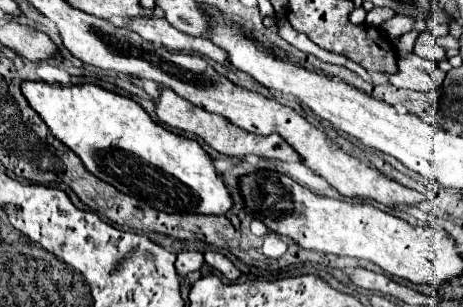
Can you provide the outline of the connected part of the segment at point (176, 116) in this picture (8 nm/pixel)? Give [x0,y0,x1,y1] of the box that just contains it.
[155,88,299,162]

